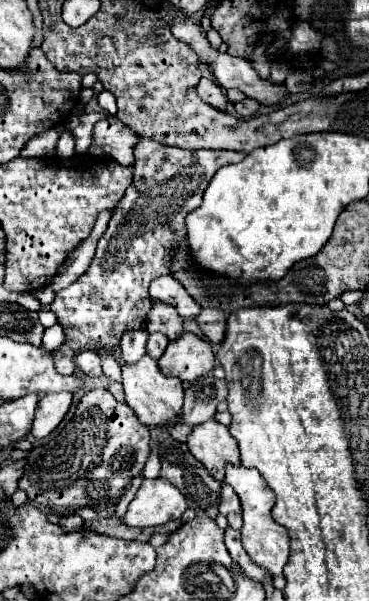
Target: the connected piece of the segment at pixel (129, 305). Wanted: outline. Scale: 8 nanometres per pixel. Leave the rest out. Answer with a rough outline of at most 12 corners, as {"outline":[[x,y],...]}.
{"outline":[[141,139],[89,269],[49,307],[79,351],[145,325],[149,285],[239,151]]}

